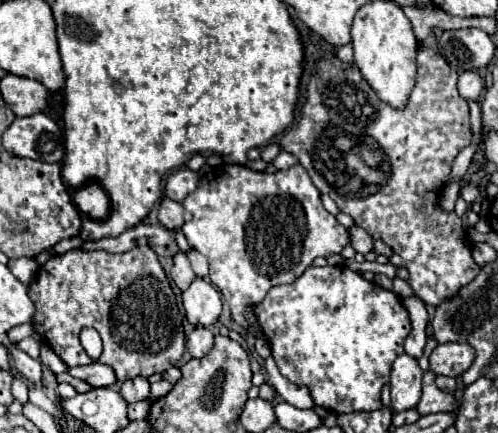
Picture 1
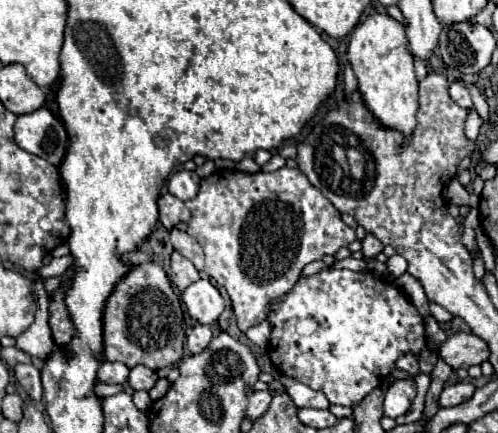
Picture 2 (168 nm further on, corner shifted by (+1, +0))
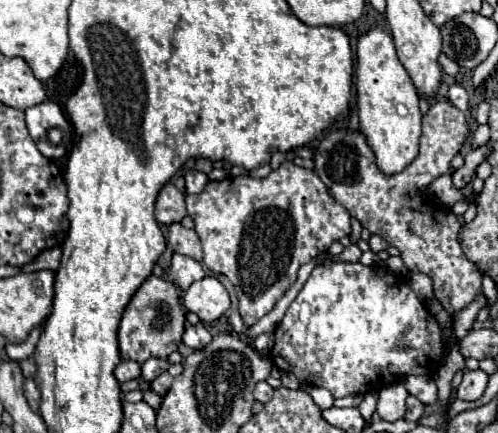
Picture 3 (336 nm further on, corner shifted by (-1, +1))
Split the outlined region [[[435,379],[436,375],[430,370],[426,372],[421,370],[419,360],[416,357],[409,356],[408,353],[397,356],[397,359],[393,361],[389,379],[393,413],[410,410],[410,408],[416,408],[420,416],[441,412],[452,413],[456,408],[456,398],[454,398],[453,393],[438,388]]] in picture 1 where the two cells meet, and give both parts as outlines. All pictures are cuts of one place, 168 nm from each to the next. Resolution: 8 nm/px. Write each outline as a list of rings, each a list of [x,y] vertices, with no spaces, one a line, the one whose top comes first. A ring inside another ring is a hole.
[[[402,353],[393,361],[389,390],[392,411],[401,412],[416,408],[422,395],[422,382],[425,372],[419,366],[419,360],[408,353]]]
[[[427,370],[422,382],[422,395],[417,403],[417,411],[420,416],[436,414],[441,412],[452,413],[456,408],[456,398],[449,391],[438,388],[436,375]]]

